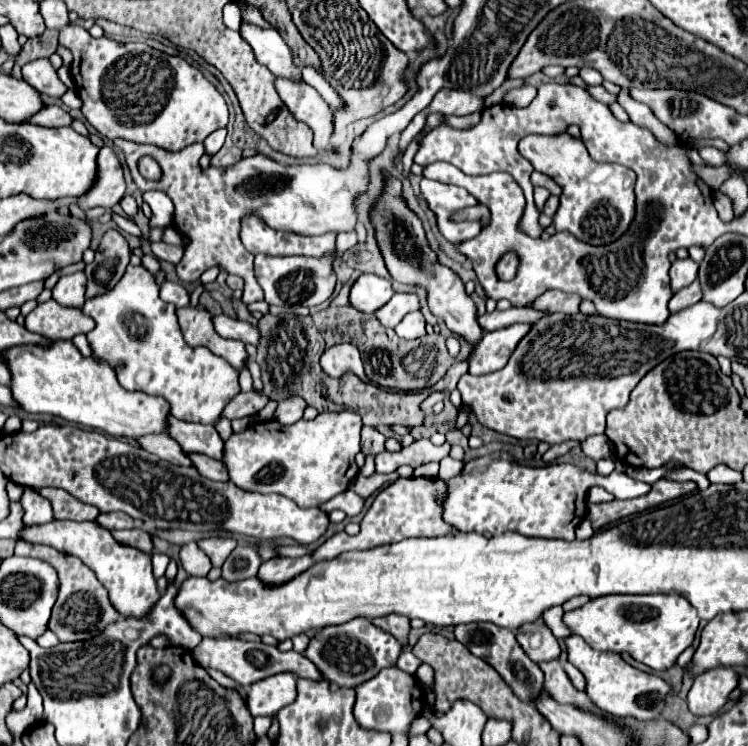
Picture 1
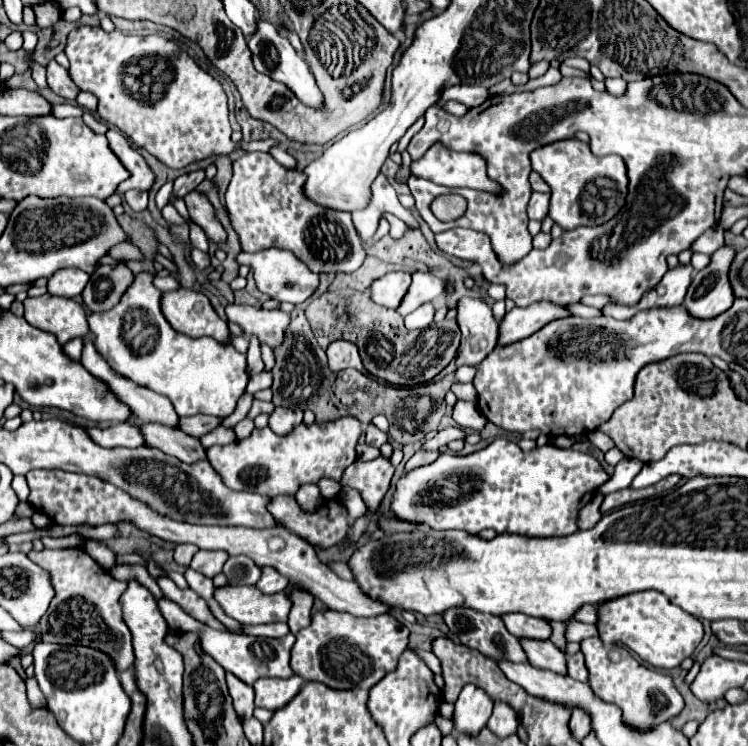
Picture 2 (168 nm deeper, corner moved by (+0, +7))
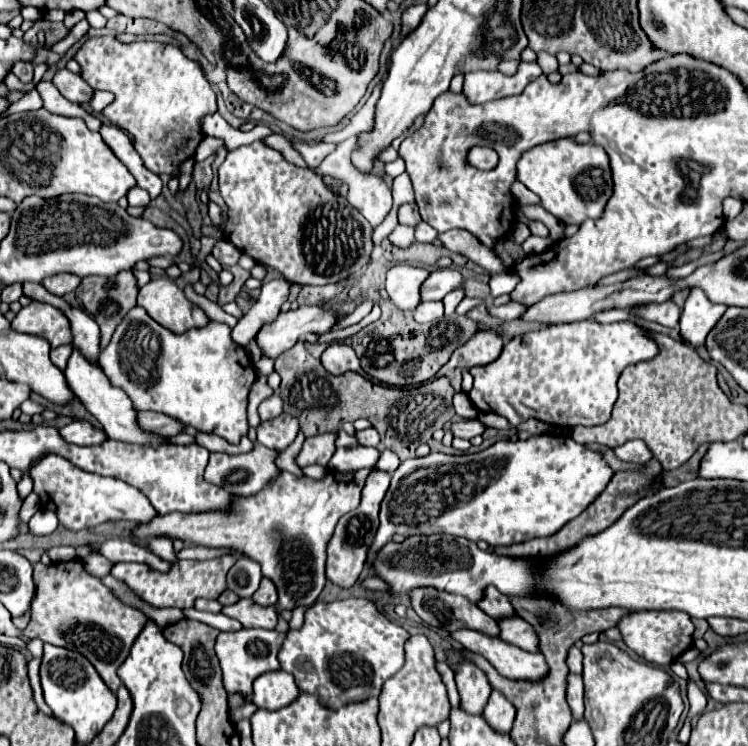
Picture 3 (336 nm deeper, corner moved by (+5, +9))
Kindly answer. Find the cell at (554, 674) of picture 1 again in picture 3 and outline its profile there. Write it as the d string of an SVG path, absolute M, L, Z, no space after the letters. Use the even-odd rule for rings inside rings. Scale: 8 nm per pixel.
M503 617L497 621L499 625L499 637L511 645L517 645L525 651L537 651L537 635L531 625L527 625L521 617Z

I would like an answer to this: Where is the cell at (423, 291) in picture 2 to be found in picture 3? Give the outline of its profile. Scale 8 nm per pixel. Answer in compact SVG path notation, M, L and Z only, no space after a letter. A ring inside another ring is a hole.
M439 269L423 283L421 297L423 301L439 301L455 289L463 289L463 275L457 269Z

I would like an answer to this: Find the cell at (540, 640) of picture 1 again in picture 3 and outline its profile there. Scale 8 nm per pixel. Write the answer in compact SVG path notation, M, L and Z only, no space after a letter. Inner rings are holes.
M495 587L487 589L487 597L483 597L483 601L477 601L477 607L481 611L485 611L489 617L493 619L501 619L501 617L511 617L515 611L511 607L511 601L507 595L503 595L501 591L497 591Z

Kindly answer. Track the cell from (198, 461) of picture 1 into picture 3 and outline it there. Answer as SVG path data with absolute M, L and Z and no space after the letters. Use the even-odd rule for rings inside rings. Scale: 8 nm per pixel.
M73 349L71 357L69 357L69 363L65 369L65 379L67 379L69 389L79 397L79 401L85 405L85 409L101 423L101 427L109 439L125 441L125 443L139 443L139 445L145 445L145 443L163 445L165 443L165 437L157 437L153 433L145 433L139 429L139 425L135 421L137 411L133 409L131 399L123 393L123 389L113 387L109 383L107 375L99 369L99 365L91 365L91 361L87 361L87 357L83 357L79 353L79 349Z

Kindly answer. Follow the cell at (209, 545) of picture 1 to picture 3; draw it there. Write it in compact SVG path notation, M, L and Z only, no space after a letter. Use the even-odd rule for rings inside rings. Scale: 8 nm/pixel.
M221 557L221 559L209 559L209 561L175 561L171 563L167 573L159 573L143 563L117 563L111 567L111 575L119 581L123 581L137 597L147 601L153 607L177 607L177 609L189 609L193 607L195 599L207 597L217 599L225 589L225 575L235 563L235 557Z

